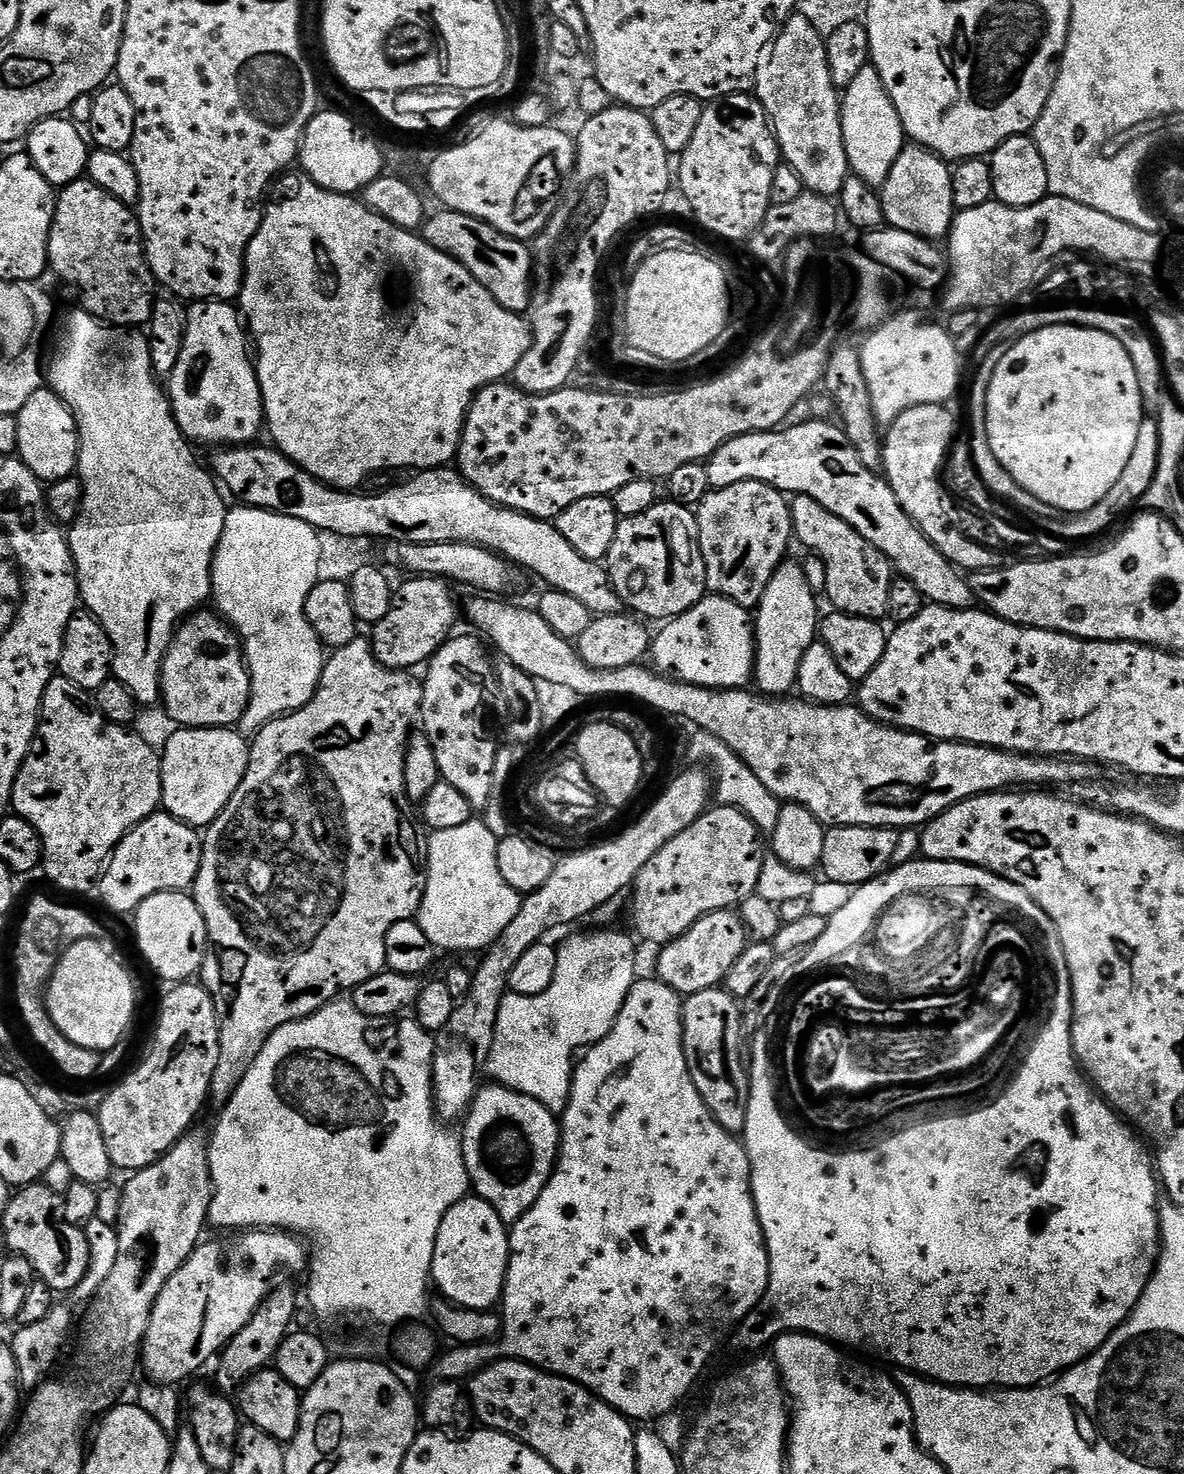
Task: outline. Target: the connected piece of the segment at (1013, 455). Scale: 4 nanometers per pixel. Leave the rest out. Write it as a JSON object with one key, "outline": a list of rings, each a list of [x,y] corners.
{"outline":[[[1073,324],[1046,326],[1015,341],[1000,356],[998,366],[994,370],[994,378],[990,378],[990,390],[986,394],[986,430],[990,430],[990,447],[994,449],[994,454],[998,454],[998,462],[1002,462],[1002,466],[1006,466],[1012,477],[1026,490],[1030,490],[1034,498],[1042,498],[1042,502],[1054,506],[1060,514],[1090,510],[1098,506],[1098,502],[1102,502],[1102,498],[1106,498],[1110,490],[1114,490],[1118,478],[1122,478],[1122,472],[1130,462],[1130,456],[1134,454],[1138,432],[1145,419],[1146,409],[1138,386],[1138,374],[1134,374],[1134,362],[1130,362],[1130,354],[1126,354],[1120,338],[1110,338],[1110,334],[1102,330],[1079,328]]]}

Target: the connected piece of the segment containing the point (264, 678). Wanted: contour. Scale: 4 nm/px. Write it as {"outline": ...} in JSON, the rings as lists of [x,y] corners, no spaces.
{"outline":[[[234,506],[228,508],[226,522],[222,530],[222,538],[216,547],[216,554],[212,557],[212,595],[211,599],[216,600],[215,607],[219,615],[227,620],[242,637],[244,646],[244,659],[248,662],[248,673],[252,676],[252,697],[248,703],[248,709],[241,718],[238,731],[245,738],[255,737],[256,733],[262,731],[271,720],[277,720],[279,716],[287,716],[289,712],[297,712],[302,706],[306,706],[312,701],[312,696],[316,693],[316,687],[320,684],[320,679],[324,673],[326,663],[326,649],[316,636],[316,631],[310,626],[306,618],[306,598],[310,598],[310,590],[320,583],[319,566],[322,562],[322,546],[320,545],[320,533],[306,522],[298,522],[298,518],[286,518],[286,514],[274,514],[270,510],[261,508],[250,508],[247,506]]]}

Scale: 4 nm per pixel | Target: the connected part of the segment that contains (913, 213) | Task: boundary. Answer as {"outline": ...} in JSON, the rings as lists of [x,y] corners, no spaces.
{"outline":[[[907,145],[880,190],[885,223],[924,240],[945,239],[951,233],[956,213],[952,173],[949,163],[927,148]]]}

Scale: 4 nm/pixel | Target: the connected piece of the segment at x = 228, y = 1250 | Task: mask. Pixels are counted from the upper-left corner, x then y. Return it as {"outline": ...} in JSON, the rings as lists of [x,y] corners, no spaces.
{"outline":[[[244,1230],[233,1236],[236,1236],[233,1240],[212,1240],[209,1244],[197,1244],[190,1258],[182,1262],[174,1278],[162,1286],[162,1294],[158,1294],[150,1314],[150,1326],[146,1330],[142,1349],[142,1368],[148,1371],[147,1379],[151,1383],[180,1386],[183,1380],[191,1381],[191,1376],[212,1355],[215,1357],[223,1353],[225,1346],[245,1328],[250,1318],[254,1318],[261,1302],[274,1287],[276,1272],[285,1268],[288,1272],[303,1273],[309,1263],[309,1249],[293,1233],[283,1230]]]}

